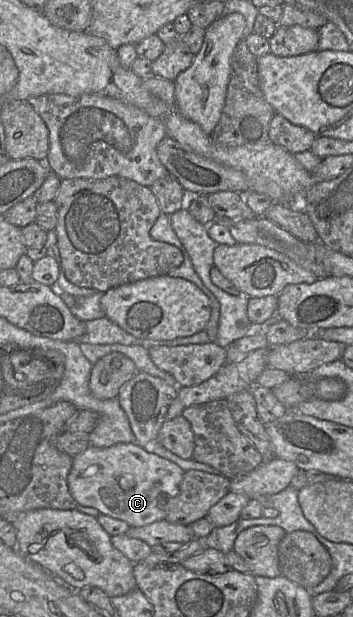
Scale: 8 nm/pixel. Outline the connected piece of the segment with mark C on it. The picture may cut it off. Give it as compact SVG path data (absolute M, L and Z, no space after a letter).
M135 442L106 448L90 445L73 457L68 488L79 505L123 520L130 527L141 527L165 519L166 505L177 495L184 473L175 463L147 452Z

